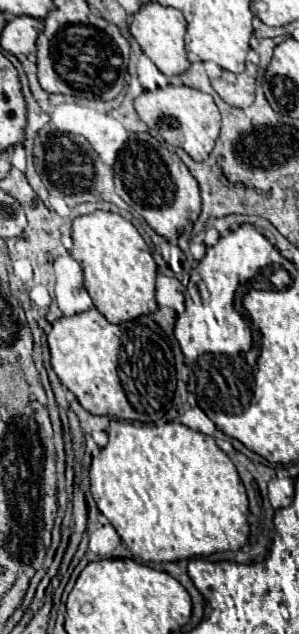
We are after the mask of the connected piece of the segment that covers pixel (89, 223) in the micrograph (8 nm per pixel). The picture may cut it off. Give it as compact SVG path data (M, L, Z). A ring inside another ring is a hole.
M106 211L76 217L72 223L72 239L74 247L70 253L82 265L84 287L90 293L96 309L110 323L132 321L158 309L154 299L156 263L150 255L150 247L128 219Z

